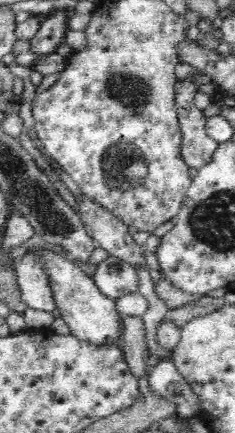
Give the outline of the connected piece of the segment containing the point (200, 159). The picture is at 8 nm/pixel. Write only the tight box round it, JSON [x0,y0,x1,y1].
[173,77,218,169]

